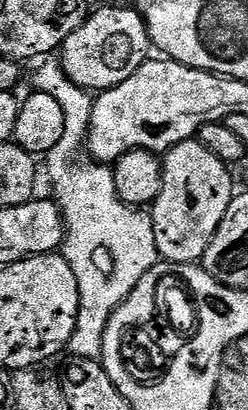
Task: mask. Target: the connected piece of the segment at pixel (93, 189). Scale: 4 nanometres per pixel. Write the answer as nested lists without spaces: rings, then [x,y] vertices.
[[[44,60],[37,66],[40,67],[32,78],[31,89],[54,96],[54,100],[62,104],[62,113],[66,116],[66,132],[62,132],[62,140],[58,140],[47,154],[46,162],[48,178],[52,181],[51,197],[60,207],[60,216],[64,219],[62,253],[70,268],[74,268],[74,280],[78,280],[80,293],[74,336],[70,336],[67,349],[73,350],[71,353],[78,358],[99,359],[110,316],[138,280],[157,265],[154,224],[151,213],[128,205],[119,198],[115,190],[115,176],[107,165],[91,160],[76,162],[80,158],[80,150],[82,154],[86,146],[93,95],[74,84],[69,71],[59,61]]]

